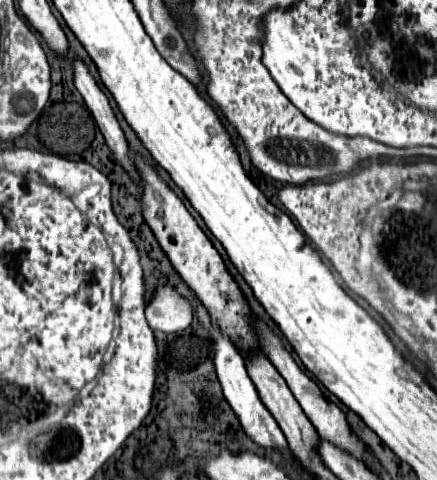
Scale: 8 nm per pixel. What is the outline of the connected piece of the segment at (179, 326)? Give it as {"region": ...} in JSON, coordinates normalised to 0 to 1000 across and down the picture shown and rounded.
{"region":[[[366,596],[334,638],[334,667],[348,688],[412,692],[439,671],[439,642],[394,596]]]}

